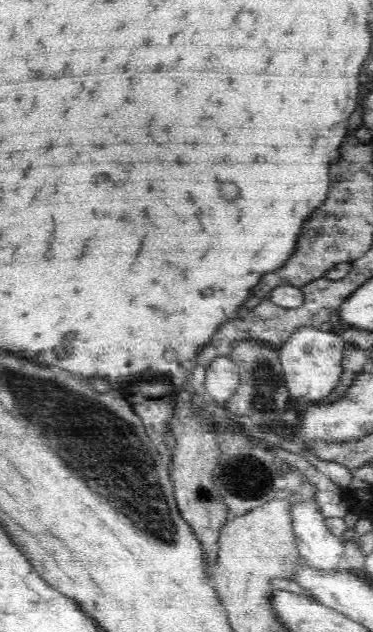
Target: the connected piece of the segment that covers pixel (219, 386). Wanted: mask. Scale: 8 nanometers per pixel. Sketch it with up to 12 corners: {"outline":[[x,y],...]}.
{"outline":[[230,357],[214,358],[206,368],[205,390],[225,404],[240,385]]}

